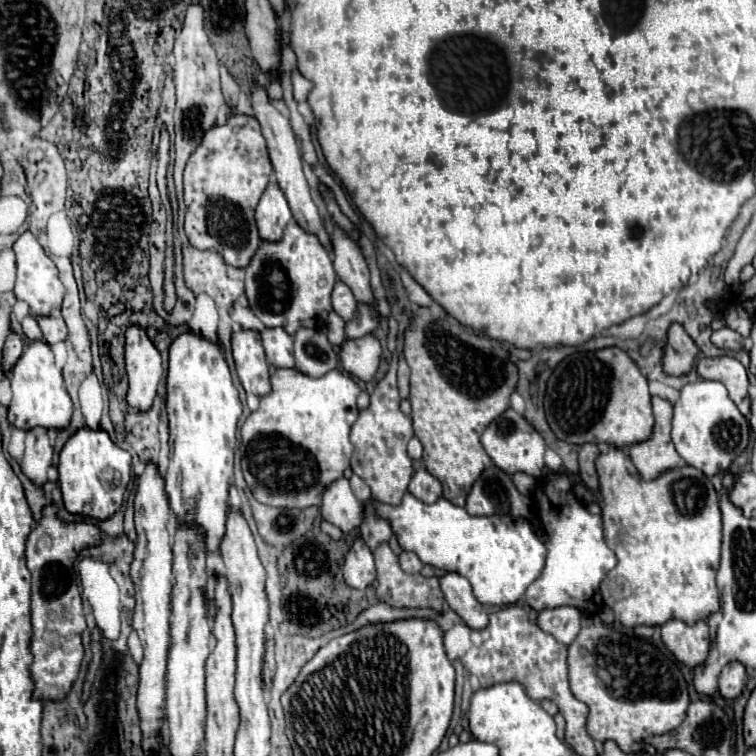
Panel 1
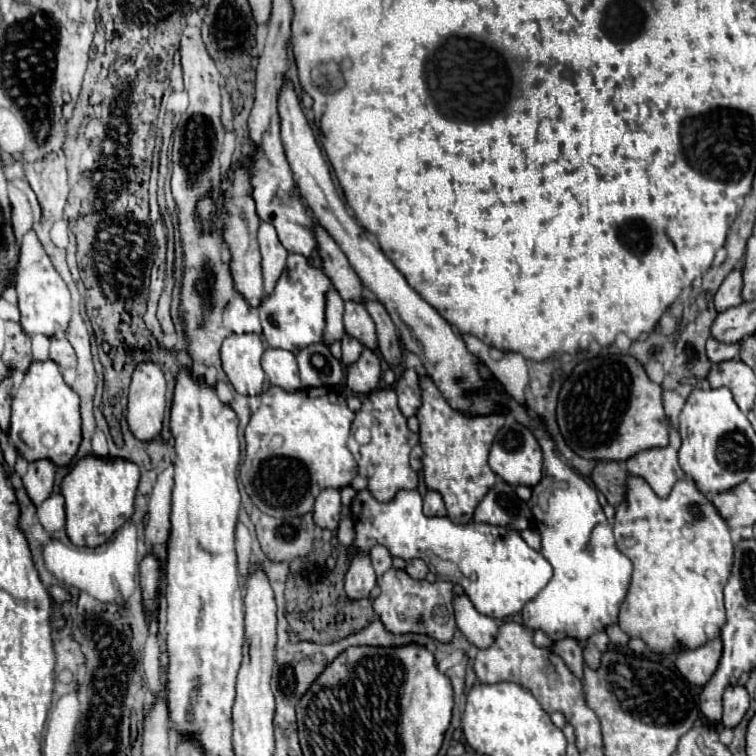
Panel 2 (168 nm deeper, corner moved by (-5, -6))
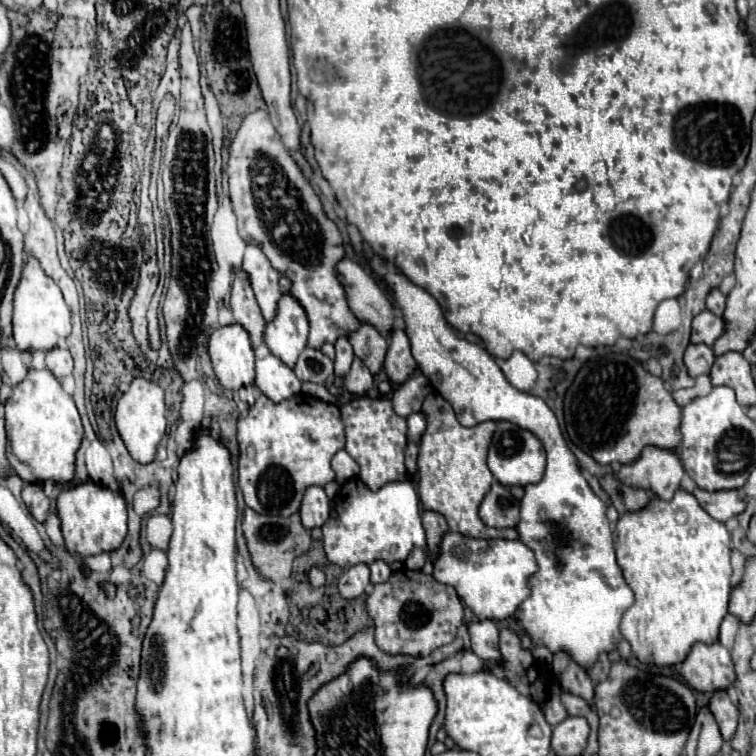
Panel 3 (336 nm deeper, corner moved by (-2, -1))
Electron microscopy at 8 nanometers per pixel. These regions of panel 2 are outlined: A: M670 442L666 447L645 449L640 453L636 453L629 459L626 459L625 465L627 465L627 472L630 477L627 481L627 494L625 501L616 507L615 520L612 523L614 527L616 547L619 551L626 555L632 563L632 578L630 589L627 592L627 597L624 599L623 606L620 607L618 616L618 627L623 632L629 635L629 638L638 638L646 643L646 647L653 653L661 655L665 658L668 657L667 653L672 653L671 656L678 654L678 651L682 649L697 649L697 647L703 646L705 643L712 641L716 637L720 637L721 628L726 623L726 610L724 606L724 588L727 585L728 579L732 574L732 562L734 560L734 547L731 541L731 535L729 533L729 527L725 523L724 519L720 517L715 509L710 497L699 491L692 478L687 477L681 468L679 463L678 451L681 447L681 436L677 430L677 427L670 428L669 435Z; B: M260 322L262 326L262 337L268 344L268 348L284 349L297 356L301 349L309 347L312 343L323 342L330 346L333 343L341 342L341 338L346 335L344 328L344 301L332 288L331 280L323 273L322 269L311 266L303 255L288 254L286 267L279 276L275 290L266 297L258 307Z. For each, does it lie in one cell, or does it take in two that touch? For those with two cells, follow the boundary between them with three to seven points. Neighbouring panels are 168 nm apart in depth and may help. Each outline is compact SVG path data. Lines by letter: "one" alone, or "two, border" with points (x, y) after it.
A: two, border (630, 476), (640, 476), (656, 494), (662, 497), (665, 497), (680, 479), (686, 477)
B: two, border (331, 287), (325, 294), (322, 341)

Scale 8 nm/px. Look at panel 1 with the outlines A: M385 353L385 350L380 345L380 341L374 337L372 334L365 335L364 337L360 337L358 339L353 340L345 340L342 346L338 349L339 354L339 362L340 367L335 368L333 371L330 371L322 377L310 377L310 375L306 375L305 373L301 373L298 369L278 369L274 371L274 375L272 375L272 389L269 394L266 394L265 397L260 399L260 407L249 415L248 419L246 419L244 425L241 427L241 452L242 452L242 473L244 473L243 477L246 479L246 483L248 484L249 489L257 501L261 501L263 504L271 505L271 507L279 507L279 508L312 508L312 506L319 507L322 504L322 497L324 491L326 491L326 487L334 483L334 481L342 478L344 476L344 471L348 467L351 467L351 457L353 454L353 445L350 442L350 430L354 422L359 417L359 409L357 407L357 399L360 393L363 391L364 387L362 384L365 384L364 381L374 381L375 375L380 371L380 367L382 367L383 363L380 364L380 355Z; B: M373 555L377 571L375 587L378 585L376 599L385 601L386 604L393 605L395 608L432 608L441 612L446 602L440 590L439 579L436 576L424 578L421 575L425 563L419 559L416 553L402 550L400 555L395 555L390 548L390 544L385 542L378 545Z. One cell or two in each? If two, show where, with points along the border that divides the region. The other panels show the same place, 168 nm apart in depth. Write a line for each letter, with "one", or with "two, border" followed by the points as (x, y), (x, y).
A: two, border (339, 368), (352, 374), (362, 383)
B: two, border (399, 555), (398, 563), (404, 571), (420, 573)

